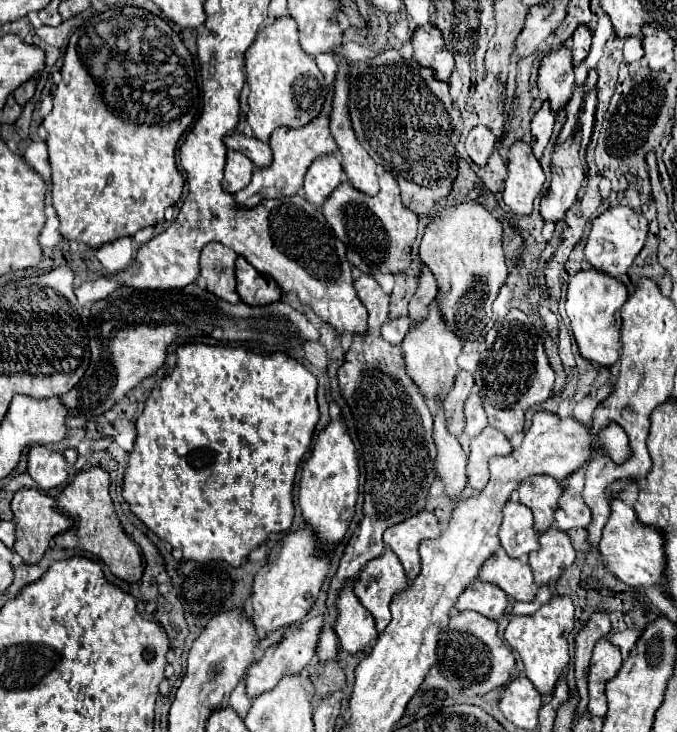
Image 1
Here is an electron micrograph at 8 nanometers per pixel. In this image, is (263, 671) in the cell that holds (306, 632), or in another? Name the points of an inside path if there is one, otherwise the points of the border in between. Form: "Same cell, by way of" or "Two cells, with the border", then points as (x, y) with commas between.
Same cell, by way of (283, 651)

